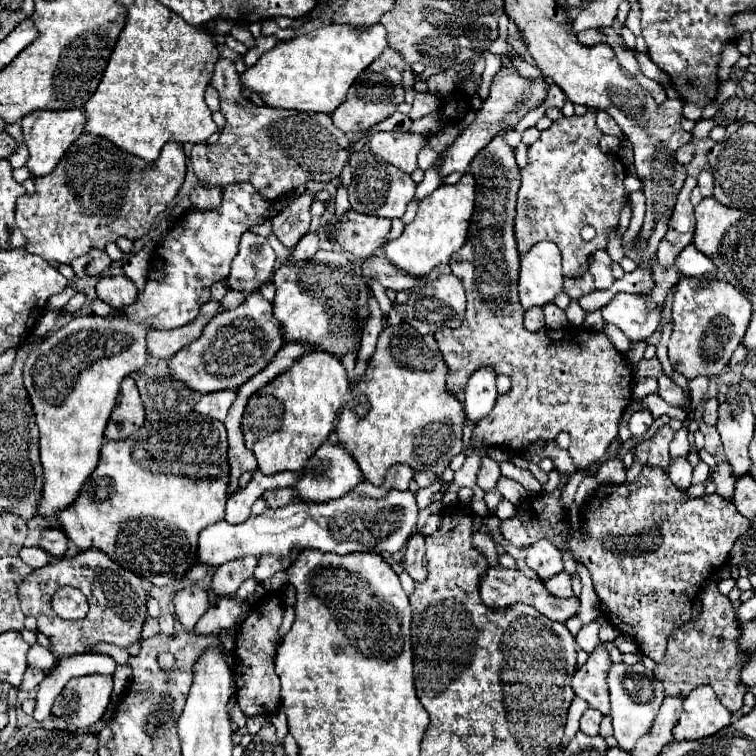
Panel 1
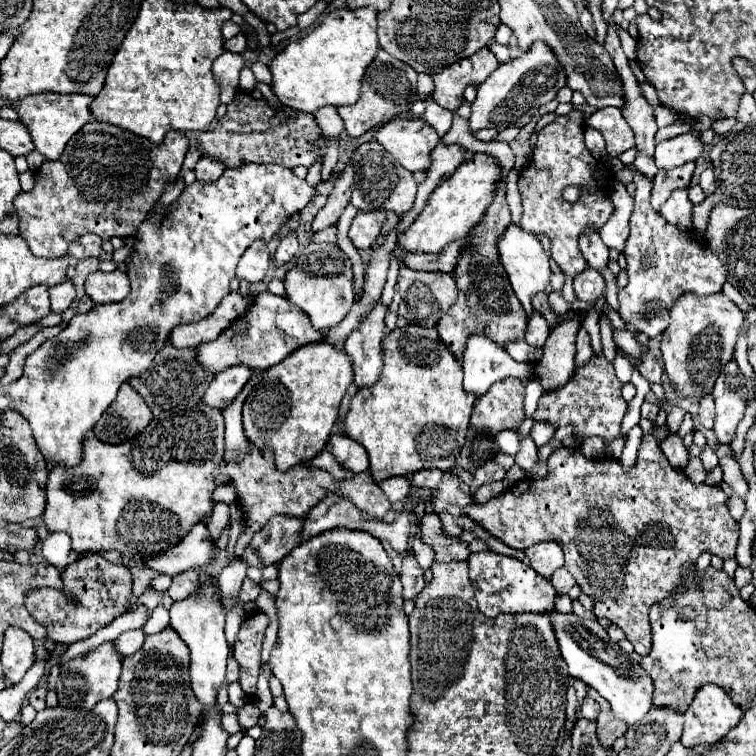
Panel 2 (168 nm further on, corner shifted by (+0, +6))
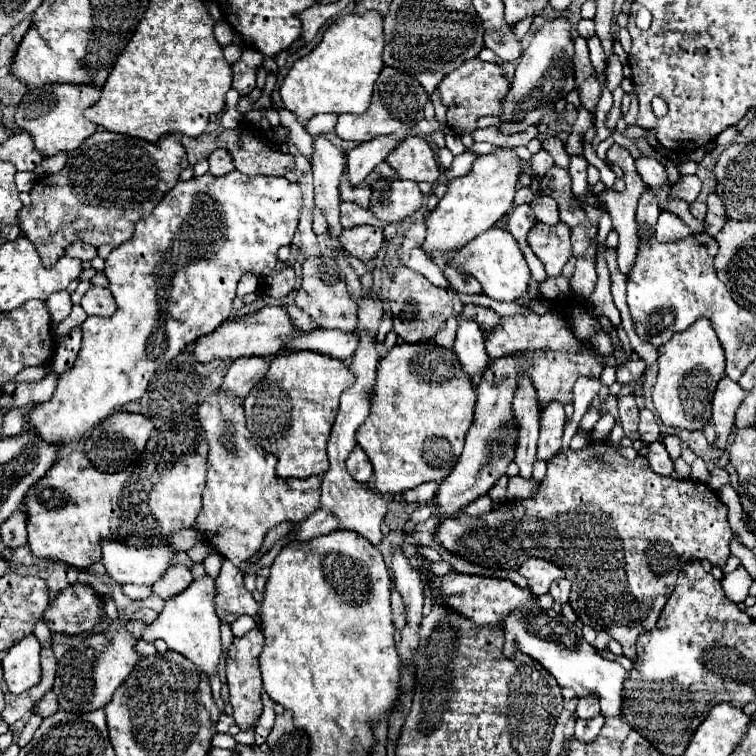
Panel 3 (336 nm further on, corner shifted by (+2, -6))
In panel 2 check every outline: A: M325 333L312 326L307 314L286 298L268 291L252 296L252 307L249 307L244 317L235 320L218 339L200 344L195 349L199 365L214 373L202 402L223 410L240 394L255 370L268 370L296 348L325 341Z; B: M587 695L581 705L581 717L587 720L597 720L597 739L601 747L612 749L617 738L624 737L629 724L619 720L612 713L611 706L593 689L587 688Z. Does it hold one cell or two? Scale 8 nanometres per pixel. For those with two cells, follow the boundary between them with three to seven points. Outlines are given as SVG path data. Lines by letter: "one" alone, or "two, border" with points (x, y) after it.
A: two, border (254, 370), (246, 363), (235, 363), (214, 374)
B: two, border (588, 696), (598, 704), (597, 719)

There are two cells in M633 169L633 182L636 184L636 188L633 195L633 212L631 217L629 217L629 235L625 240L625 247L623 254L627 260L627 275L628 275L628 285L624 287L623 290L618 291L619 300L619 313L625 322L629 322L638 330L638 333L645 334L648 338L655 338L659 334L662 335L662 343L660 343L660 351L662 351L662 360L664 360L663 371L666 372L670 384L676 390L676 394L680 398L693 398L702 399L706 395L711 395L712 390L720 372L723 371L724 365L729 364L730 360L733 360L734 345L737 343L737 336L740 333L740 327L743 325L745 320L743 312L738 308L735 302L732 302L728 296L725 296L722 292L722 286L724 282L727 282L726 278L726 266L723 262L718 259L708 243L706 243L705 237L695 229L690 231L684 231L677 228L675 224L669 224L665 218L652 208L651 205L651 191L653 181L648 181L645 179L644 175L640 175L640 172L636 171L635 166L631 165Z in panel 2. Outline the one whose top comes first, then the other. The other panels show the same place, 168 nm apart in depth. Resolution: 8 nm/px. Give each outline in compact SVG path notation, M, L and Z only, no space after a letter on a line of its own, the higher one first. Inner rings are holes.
M631 165L631 169L633 169L633 182L636 184L636 188L633 195L633 212L631 217L629 217L629 235L625 240L625 247L623 254L627 260L627 275L628 275L628 285L624 287L623 290L618 291L618 300L619 300L619 313L622 319L625 322L629 322L638 330L638 333L645 334L648 338L655 338L659 334L663 334L664 330L669 326L670 320L670 312L672 307L674 307L675 302L683 295L687 295L687 293L696 294L697 296L708 296L711 294L715 294L718 292L722 292L722 286L724 286L724 282L727 282L726 278L726 266L723 265L723 262L718 259L710 247L708 243L706 243L705 237L695 229L690 231L684 231L680 228L677 228L675 224L669 224L665 218L659 214L659 211L656 211L655 208L652 208L651 205L651 191L653 181L648 181L645 179L644 175L640 175L640 172L636 171L635 166Z
M723 292L708 296L687 293L675 302L669 326L661 334L660 351L663 371L680 398L702 399L711 395L724 365L733 360L734 345L744 320L743 312Z

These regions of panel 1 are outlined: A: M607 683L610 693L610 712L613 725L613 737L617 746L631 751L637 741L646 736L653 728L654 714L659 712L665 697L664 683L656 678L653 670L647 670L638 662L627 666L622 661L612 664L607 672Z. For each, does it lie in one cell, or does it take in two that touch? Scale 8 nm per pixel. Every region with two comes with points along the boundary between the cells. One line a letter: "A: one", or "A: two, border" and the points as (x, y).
A: one

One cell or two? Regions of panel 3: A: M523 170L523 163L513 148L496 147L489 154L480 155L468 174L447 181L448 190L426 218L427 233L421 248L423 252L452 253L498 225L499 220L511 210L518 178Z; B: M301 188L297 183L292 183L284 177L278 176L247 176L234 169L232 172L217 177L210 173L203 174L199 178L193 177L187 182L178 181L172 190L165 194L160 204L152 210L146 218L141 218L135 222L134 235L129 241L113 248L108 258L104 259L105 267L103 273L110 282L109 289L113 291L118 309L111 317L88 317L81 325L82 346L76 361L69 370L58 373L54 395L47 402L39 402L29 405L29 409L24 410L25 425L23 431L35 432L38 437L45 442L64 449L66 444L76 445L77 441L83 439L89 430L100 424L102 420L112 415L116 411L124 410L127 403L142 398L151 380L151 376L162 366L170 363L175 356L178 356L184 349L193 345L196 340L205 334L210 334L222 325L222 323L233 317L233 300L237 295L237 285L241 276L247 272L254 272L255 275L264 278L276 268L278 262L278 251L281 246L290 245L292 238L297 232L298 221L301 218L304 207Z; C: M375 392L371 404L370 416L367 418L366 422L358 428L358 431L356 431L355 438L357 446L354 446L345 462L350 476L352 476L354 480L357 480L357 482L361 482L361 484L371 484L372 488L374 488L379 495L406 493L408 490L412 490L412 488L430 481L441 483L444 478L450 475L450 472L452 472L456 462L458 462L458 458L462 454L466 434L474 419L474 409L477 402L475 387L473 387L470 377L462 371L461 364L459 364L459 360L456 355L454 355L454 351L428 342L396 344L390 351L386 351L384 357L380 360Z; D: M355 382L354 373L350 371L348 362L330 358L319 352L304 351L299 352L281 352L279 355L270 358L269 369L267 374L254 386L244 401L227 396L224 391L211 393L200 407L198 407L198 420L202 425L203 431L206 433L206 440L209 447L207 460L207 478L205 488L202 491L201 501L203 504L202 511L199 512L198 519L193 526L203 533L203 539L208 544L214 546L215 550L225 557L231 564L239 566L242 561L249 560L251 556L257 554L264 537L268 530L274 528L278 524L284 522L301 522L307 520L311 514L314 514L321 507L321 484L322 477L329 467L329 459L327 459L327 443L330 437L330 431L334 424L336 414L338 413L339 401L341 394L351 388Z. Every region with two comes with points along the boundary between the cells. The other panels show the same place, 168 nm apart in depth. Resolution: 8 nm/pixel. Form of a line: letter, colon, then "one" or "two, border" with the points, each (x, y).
A: one
B: one
C: two, border (357, 444), (369, 460), (372, 469), (371, 484)
D: two, border (243, 401), (246, 427), (249, 433), (275, 456), (275, 473), (280, 478), (322, 475)

